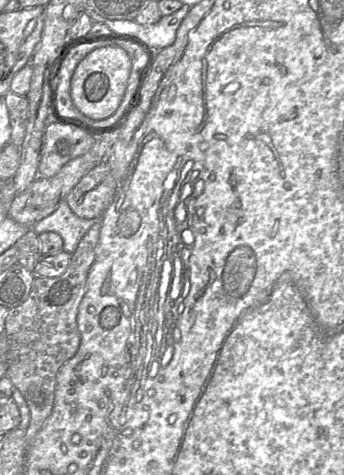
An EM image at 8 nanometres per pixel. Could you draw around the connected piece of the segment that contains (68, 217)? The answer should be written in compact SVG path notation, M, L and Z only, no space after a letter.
M61 201L56 210L32 226L37 233L56 232L63 239L63 250L71 255L96 219L84 219L74 214L67 201Z

